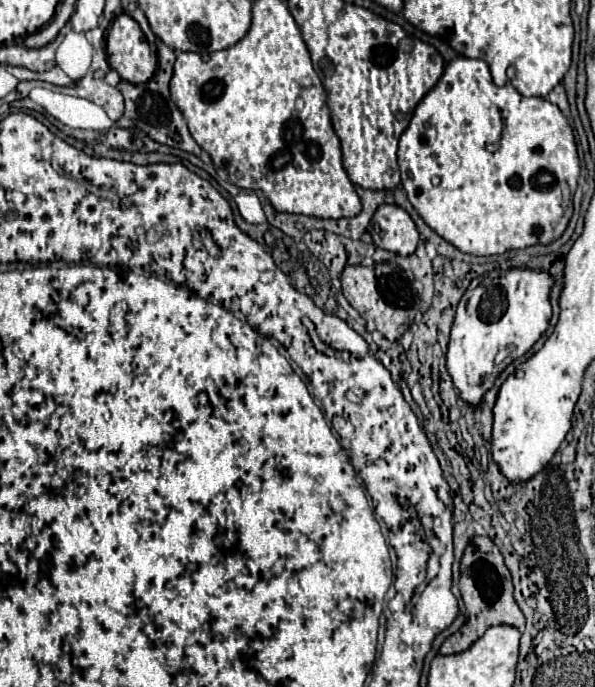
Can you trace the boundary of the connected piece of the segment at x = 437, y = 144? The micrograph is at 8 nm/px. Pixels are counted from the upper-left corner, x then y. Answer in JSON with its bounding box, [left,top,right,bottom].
[399,57,579,255]

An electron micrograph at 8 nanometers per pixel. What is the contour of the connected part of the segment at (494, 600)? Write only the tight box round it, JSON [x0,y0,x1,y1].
[441,535,525,655]

